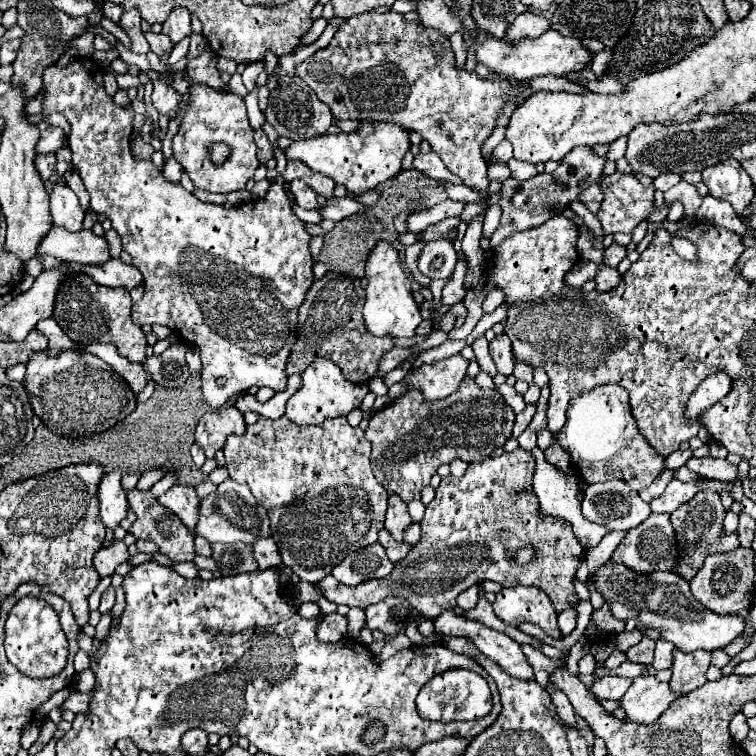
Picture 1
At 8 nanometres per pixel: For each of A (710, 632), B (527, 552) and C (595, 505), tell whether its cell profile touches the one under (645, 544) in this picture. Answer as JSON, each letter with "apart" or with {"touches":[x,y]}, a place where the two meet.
{"A":{"touches":[639,571]},"B":"apart","C":{"touches":[639,523]}}

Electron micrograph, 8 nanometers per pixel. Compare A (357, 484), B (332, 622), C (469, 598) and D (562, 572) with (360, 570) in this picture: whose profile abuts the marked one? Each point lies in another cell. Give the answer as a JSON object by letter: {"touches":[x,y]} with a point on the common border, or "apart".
{"A":{"touches":[350,554]},"B":"apart","C":"apart","D":{"touches":[342,582]}}

